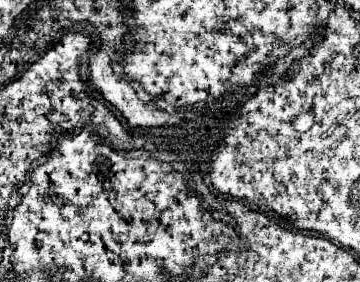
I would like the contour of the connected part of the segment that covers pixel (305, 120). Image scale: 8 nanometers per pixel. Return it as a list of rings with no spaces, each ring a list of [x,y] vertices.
[[[302,112],[300,116],[288,116],[288,118],[284,118],[284,120],[296,120],[296,122],[294,122],[294,128],[296,128],[298,132],[306,132],[306,130],[312,128],[312,122],[314,122],[314,120],[332,120],[332,116],[312,116],[310,112]]]

